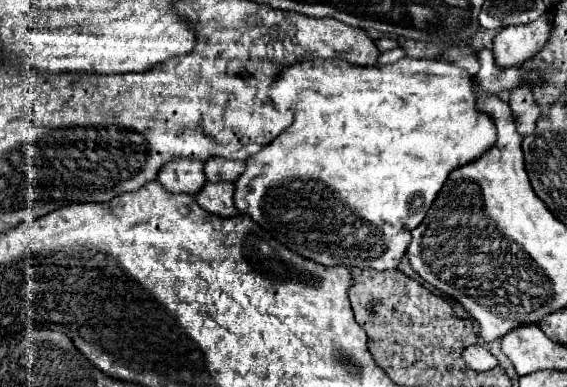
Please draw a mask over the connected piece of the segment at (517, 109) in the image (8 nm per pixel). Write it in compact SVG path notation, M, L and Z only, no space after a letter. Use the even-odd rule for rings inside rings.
M514 89L514 93L510 93L510 107L514 113L514 123L516 129L522 137L534 133L536 129L536 121L542 115L540 105L534 101L532 91L530 89Z

